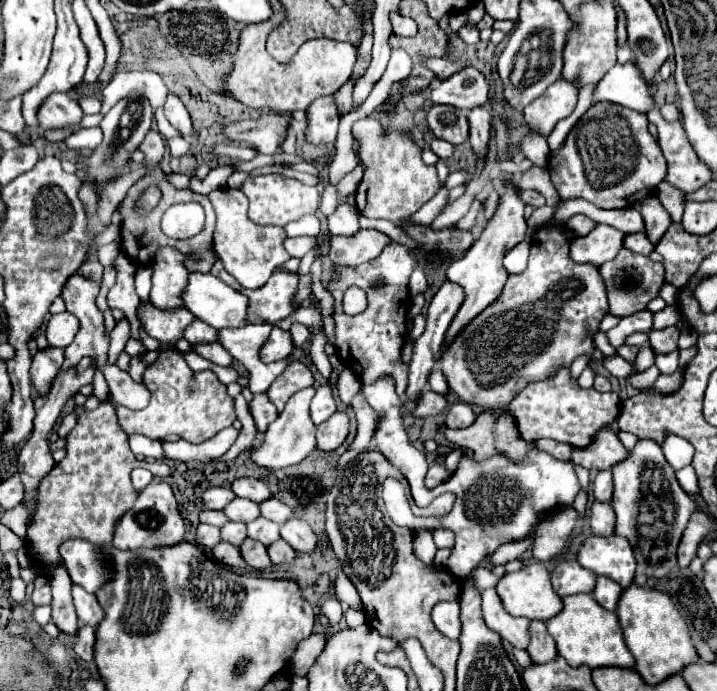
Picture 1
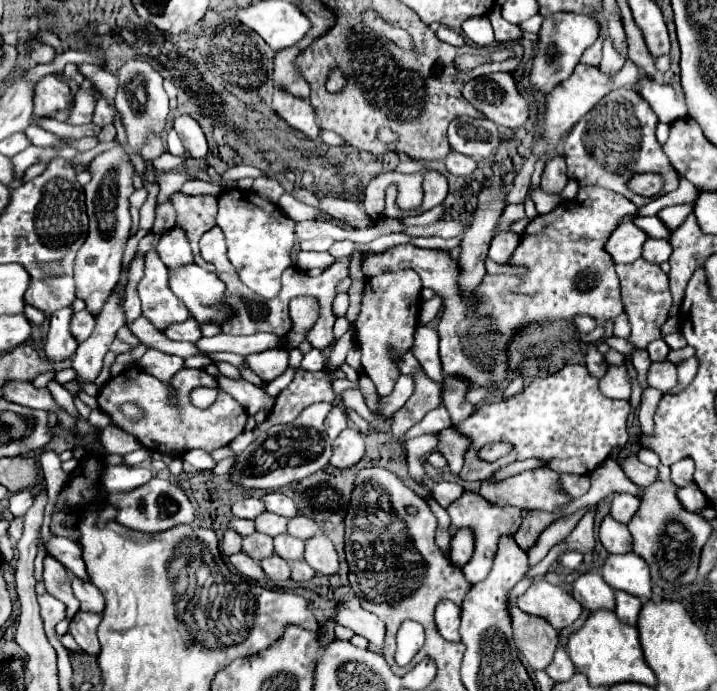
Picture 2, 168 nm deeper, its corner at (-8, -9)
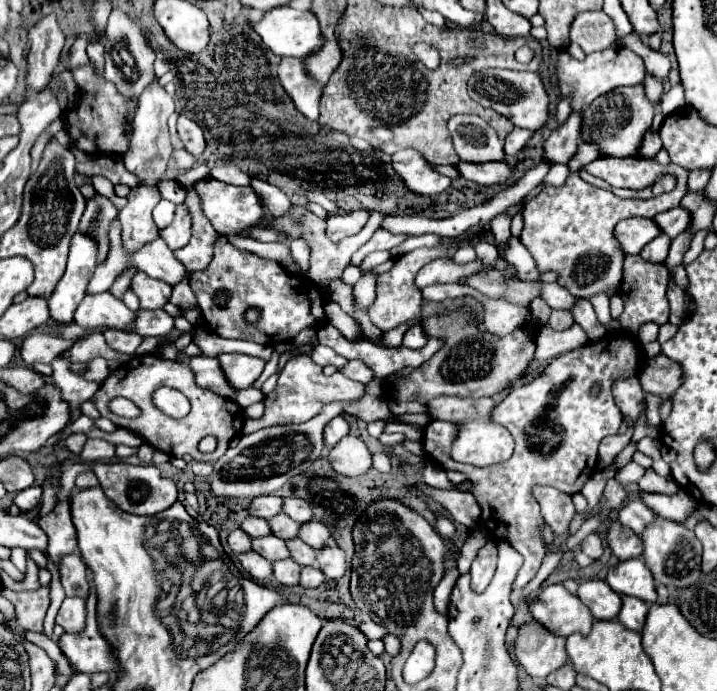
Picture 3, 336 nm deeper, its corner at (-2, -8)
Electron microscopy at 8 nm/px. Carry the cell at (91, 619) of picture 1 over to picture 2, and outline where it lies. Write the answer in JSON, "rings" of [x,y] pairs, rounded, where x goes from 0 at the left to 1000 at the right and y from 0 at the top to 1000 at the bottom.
{"rings":[[[99,834],[99,845],[102,845],[102,857],[107,863],[107,868],[113,871],[113,883],[119,886],[144,886],[144,863],[138,857],[138,851],[130,842],[116,842],[107,834]]]}

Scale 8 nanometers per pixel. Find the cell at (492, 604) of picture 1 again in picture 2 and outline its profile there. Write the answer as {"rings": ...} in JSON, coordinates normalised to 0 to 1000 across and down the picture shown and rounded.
{"rings":[[[732,836],[715,851],[710,865],[710,886],[715,894],[715,926],[727,949],[738,958],[743,970],[760,970],[780,932],[780,915],[757,894],[732,889],[718,874],[718,860],[729,860],[743,836]]]}

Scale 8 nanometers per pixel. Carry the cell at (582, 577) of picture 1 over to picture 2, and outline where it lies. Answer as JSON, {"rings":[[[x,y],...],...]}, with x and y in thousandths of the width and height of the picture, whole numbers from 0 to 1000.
{"rings":[[[813,831],[799,842],[799,851],[799,863],[813,874],[813,880],[821,880],[824,886],[858,883],[858,854],[841,839],[838,831]]]}

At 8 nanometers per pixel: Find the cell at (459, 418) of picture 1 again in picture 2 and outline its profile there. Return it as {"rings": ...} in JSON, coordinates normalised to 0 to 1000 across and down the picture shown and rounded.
{"rings":[[[621,544],[615,553],[618,588],[626,593],[629,611],[637,614],[649,608],[649,602],[660,599],[660,588],[649,579],[649,570],[657,564],[657,553],[646,544]]]}

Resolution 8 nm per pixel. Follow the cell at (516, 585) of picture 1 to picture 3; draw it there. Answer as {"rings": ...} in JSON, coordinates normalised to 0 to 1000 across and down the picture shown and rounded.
{"rings":[[[763,847],[755,852],[755,858],[738,870],[738,887],[746,899],[782,922],[794,922],[796,916],[819,919],[827,902],[824,884],[785,847]]]}

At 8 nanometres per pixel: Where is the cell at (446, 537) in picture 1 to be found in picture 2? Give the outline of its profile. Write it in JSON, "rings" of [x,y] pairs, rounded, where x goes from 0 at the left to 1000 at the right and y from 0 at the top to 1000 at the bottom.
{"rings":[[[643,764],[632,781],[629,781],[629,810],[635,810],[640,819],[649,819],[662,796],[662,773],[657,767]]]}

